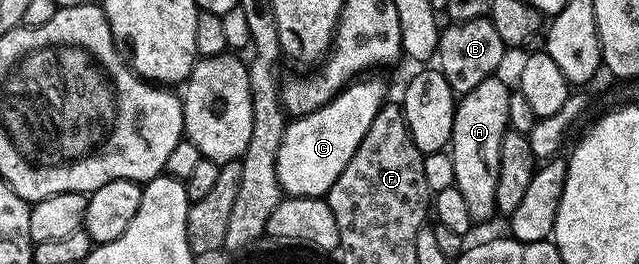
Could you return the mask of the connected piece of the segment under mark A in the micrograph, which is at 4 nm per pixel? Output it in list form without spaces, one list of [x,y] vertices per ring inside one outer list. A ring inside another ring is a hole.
[[[494,77],[457,99],[451,144],[451,154],[455,161],[455,186],[463,193],[463,198],[467,200],[467,213],[471,213],[475,221],[498,214],[495,185],[499,185],[499,149],[503,149],[503,137],[510,130],[510,94],[511,87],[501,77]]]

